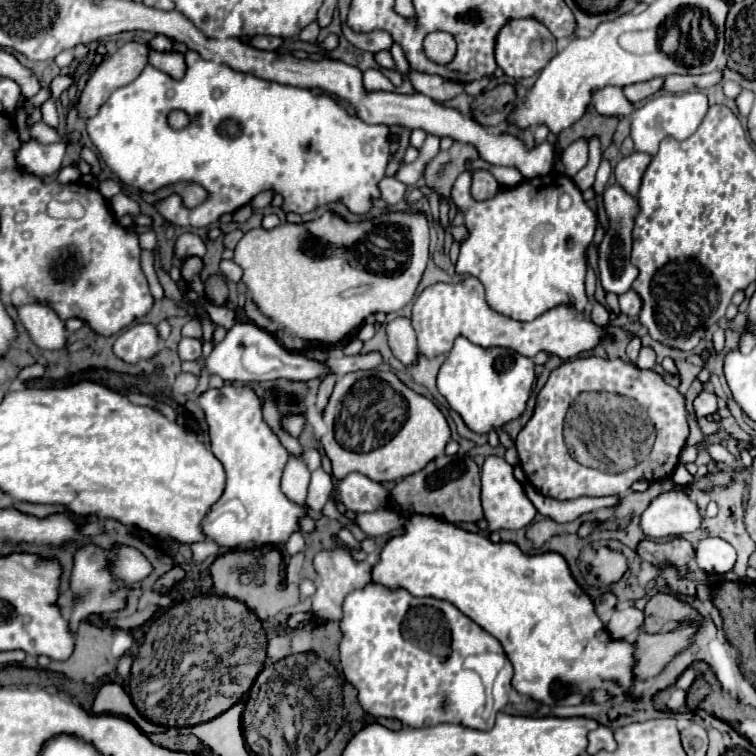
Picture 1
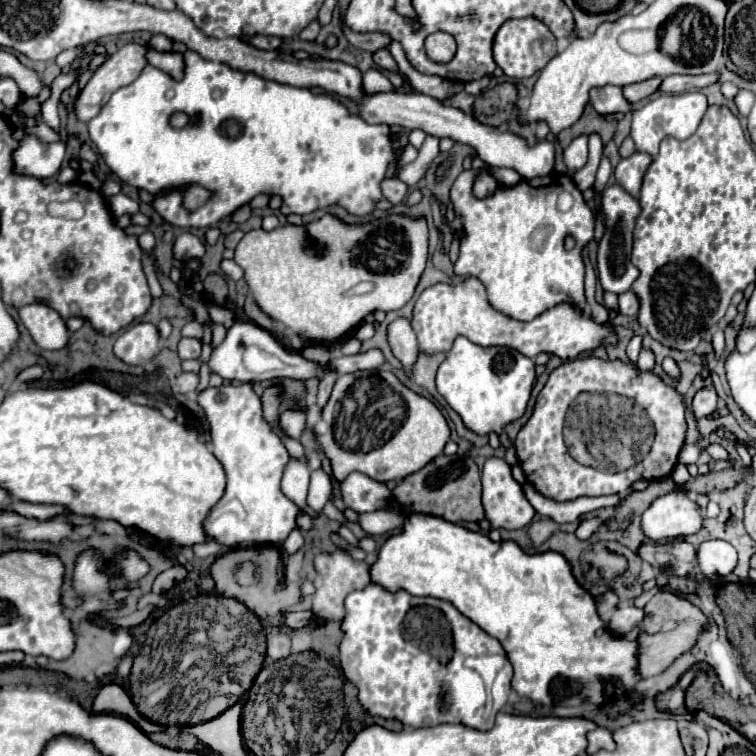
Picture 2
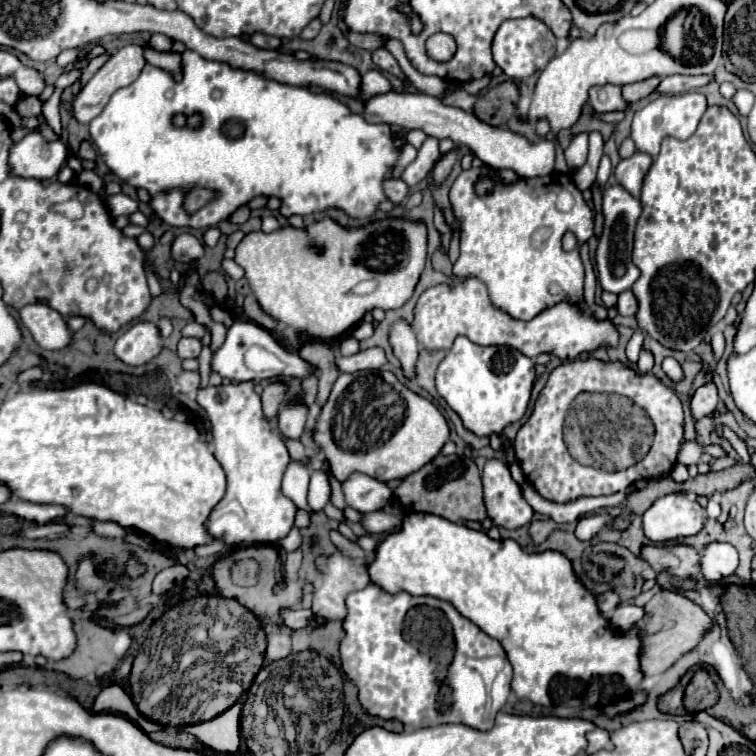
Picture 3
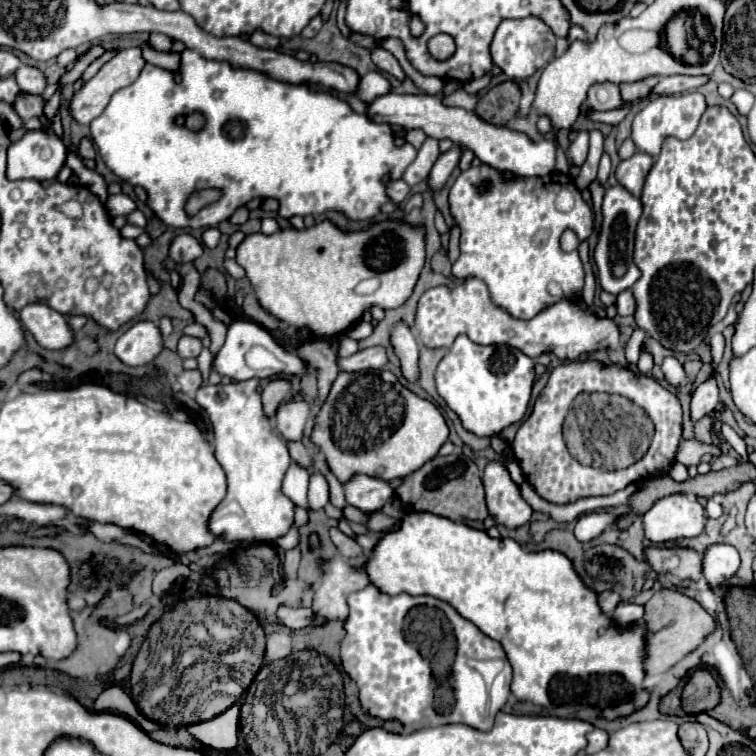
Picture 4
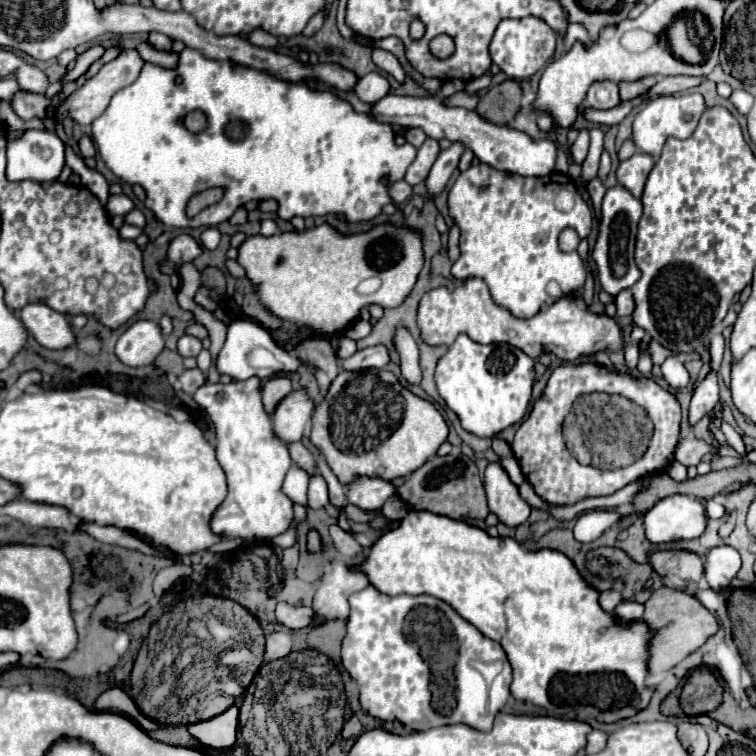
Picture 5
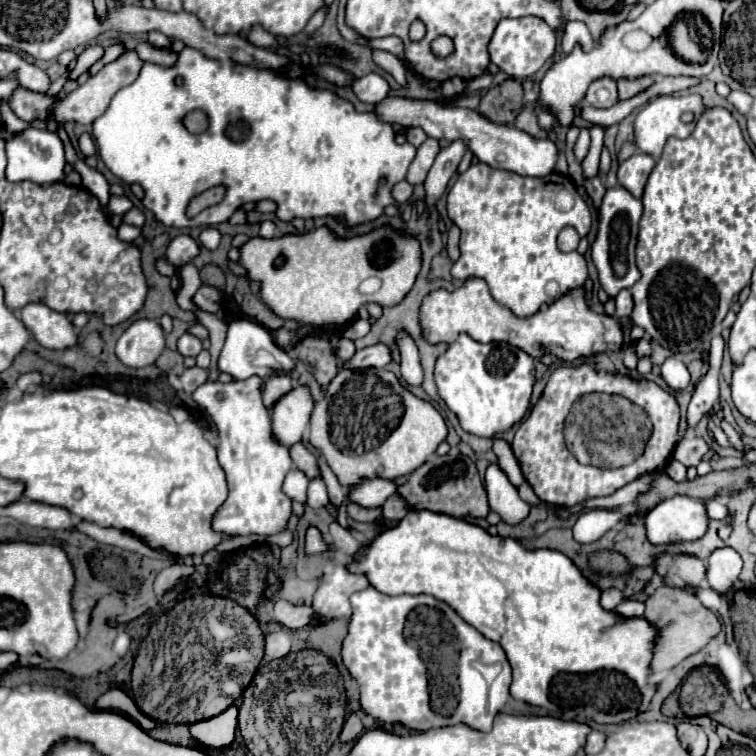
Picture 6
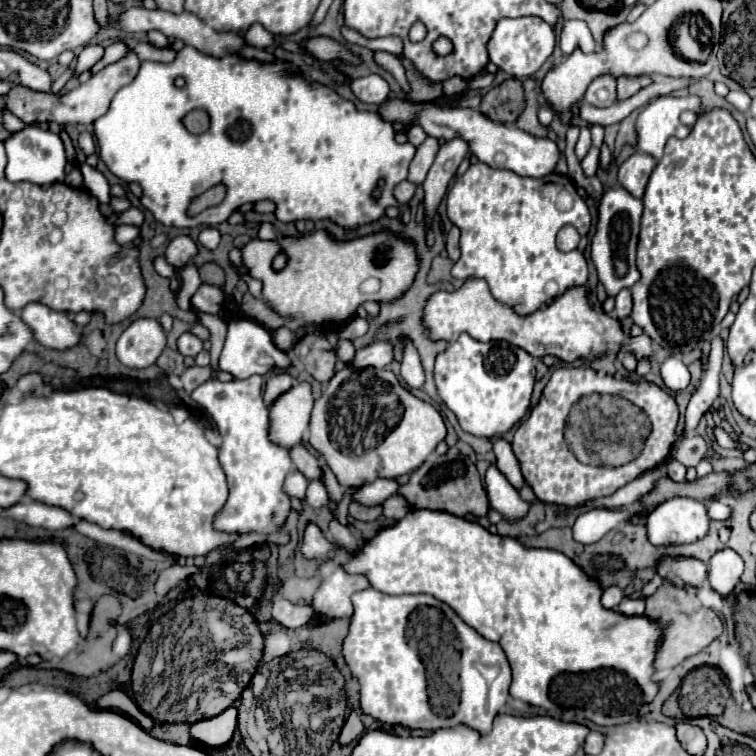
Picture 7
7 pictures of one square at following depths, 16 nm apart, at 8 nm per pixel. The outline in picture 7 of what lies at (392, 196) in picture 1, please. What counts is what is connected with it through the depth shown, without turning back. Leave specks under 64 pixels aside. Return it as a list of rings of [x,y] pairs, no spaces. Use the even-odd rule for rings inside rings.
[[[404,180],[404,182],[400,182],[398,186],[396,186],[396,190],[394,190],[394,196],[396,196],[396,200],[400,202],[400,204],[408,204],[412,198],[414,198],[414,194],[416,194],[416,184],[412,184],[412,182],[408,182],[408,180]]]

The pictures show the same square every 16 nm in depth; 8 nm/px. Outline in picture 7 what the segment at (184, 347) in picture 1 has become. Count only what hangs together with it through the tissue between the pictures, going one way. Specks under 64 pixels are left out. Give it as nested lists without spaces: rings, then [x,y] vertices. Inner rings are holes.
[[[184,332],[180,338],[178,338],[178,350],[184,354],[184,356],[196,356],[200,350],[202,350],[202,340],[198,336],[194,336],[192,332]]]

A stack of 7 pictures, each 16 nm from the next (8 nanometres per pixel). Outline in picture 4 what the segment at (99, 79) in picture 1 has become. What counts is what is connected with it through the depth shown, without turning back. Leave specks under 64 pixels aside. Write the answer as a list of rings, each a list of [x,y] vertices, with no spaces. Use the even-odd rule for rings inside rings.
[[[124,48],[124,50],[120,50],[110,62],[106,62],[100,68],[100,72],[94,78],[90,78],[80,90],[76,90],[72,94],[72,98],[66,102],[66,106],[62,110],[66,110],[78,124],[90,124],[94,118],[98,118],[104,112],[104,108],[108,106],[108,102],[114,96],[114,92],[118,92],[120,88],[124,88],[124,86],[128,86],[128,84],[132,84],[136,80],[136,76],[140,74],[144,64],[146,62],[140,56],[138,48]],[[136,62],[138,62],[138,70],[136,70]]]

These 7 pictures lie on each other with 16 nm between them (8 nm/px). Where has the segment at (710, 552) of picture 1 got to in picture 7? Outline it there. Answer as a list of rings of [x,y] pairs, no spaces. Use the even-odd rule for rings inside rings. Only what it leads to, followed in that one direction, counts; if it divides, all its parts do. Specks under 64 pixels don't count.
[[[726,548],[712,556],[708,564],[708,582],[720,596],[728,598],[736,590],[742,572],[744,572],[742,558],[734,550]]]

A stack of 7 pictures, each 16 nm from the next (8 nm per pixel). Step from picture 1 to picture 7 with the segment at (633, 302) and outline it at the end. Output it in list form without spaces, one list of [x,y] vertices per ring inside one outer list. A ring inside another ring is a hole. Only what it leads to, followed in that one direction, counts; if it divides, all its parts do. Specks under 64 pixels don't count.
[[[624,288],[624,290],[620,290],[618,296],[616,296],[614,316],[616,316],[616,318],[626,318],[630,312],[632,312],[632,296],[630,296],[630,290]]]

